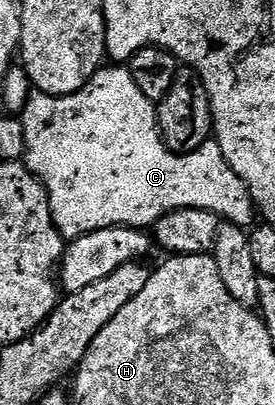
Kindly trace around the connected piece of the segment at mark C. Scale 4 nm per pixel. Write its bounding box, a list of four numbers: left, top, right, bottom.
[21,67,257,242]

